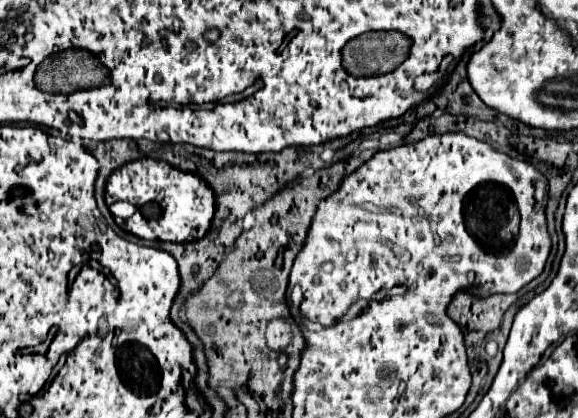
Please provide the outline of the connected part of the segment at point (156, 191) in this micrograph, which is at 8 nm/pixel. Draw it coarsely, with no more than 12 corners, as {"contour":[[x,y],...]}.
{"contour":[[157,159],[121,165],[105,201],[129,201],[117,225],[141,239],[205,237],[215,195]]}

